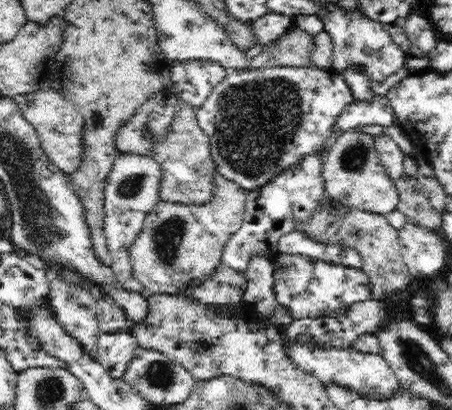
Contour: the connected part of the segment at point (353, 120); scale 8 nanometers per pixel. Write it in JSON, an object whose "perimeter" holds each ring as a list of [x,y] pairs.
{"perimeter":[[[374,93],[368,98],[348,103],[333,123],[333,133],[340,136],[345,130],[363,125],[389,125],[396,123],[389,96]]]}

